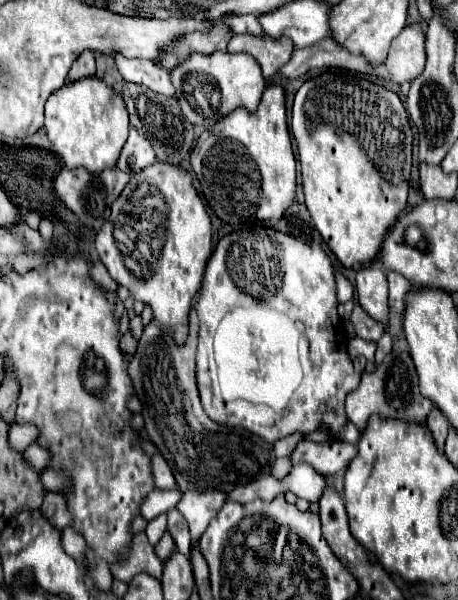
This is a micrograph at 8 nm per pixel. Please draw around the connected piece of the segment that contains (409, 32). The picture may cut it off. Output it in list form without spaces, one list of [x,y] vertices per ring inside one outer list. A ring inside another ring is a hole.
[[[421,22],[407,24],[401,30],[401,34],[395,38],[385,62],[391,80],[395,84],[403,84],[405,80],[415,80],[421,74],[427,58],[425,42],[427,36]]]

